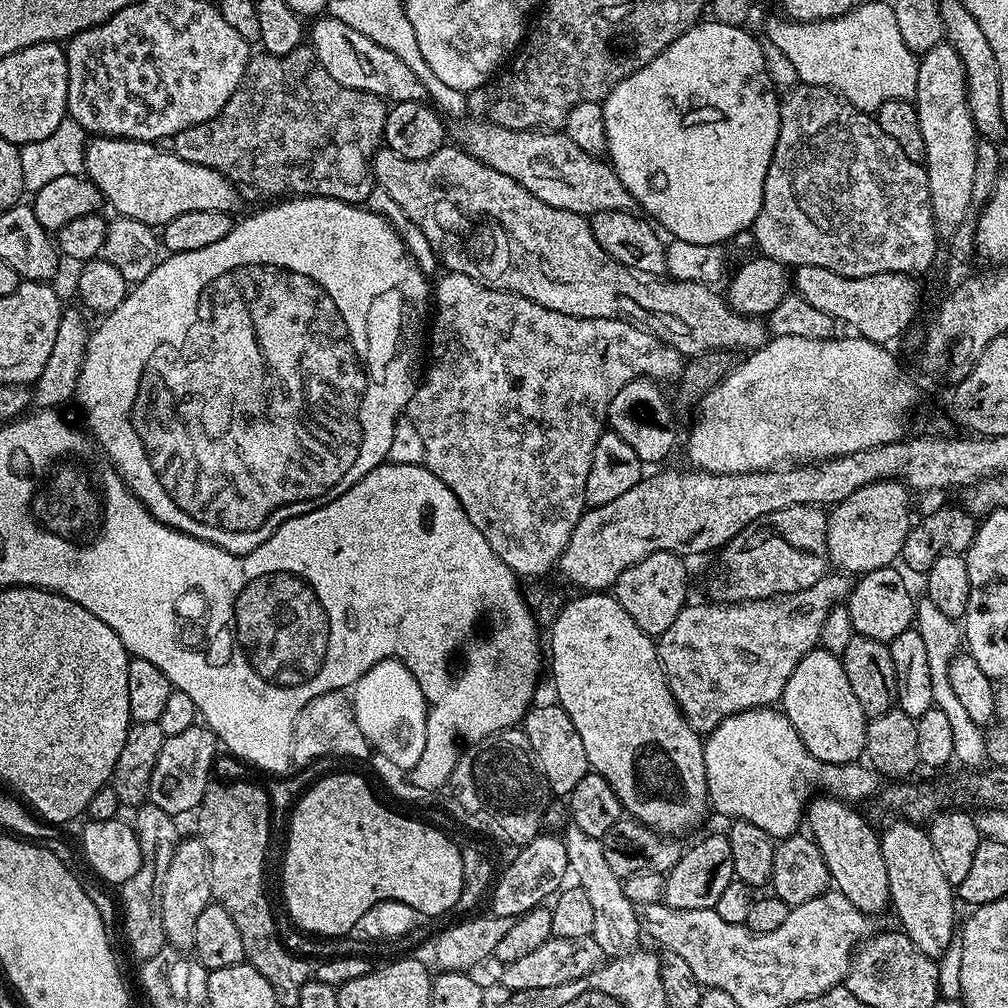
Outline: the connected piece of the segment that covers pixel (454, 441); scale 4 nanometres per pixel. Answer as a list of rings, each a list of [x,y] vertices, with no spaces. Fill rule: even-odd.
[[[448,272],[434,284],[434,315],[430,320],[430,359],[416,393],[408,403],[406,416],[412,421],[414,430],[418,430],[418,438],[422,438],[424,464],[434,475],[442,478],[442,482],[446,482],[450,490],[454,490],[454,498],[462,502],[462,510],[466,510],[470,522],[474,522],[482,538],[490,542],[490,550],[494,550],[494,554],[498,554],[498,558],[502,558],[502,562],[506,562],[506,566],[510,566],[510,570],[514,570],[517,577],[540,576],[551,568],[553,571],[559,565],[560,556],[574,534],[574,526],[578,526],[580,515],[586,510],[586,474],[590,474],[594,446],[598,446],[598,438],[606,430],[608,407],[614,394],[618,394],[618,390],[622,390],[626,382],[637,380],[639,376],[646,376],[649,380],[657,382],[675,381],[684,371],[685,363],[685,357],[681,356],[678,350],[674,350],[674,346],[662,342],[654,333],[632,323],[631,320],[578,318],[570,314],[558,314],[558,310],[546,310],[546,306],[530,298],[522,298],[513,292],[499,292],[474,282],[474,278],[466,278],[466,274]]]

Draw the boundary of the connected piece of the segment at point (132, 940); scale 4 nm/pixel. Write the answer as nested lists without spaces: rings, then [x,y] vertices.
[[[147,802],[135,809],[134,827],[136,837],[142,850],[142,862],[138,866],[138,874],[126,883],[119,885],[120,900],[124,903],[124,936],[137,956],[137,961],[143,962],[154,958],[158,950],[166,946],[164,926],[162,924],[162,882],[170,860],[174,858],[176,845],[182,839],[182,833],[176,829],[177,821],[166,810],[158,810],[158,806]]]

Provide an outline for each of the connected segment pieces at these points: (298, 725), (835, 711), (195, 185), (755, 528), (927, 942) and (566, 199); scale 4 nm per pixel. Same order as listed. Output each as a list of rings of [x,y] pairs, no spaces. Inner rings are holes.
[[[328,691],[312,698],[295,719],[291,746],[293,767],[306,766],[326,756],[364,758],[367,754],[370,754],[368,741],[357,724],[351,699],[343,691]]]
[[[817,646],[804,655],[802,662],[794,666],[790,682],[786,682],[782,711],[814,758],[824,763],[846,764],[859,761],[865,755],[868,720],[862,706],[858,706],[858,698],[854,698],[843,659],[837,653]]]
[[[96,136],[87,141],[87,148],[84,152],[83,171],[86,173],[88,179],[94,182],[94,186],[98,186],[98,190],[104,195],[107,207],[109,209],[113,208],[113,213],[134,218],[143,224],[163,226],[169,224],[174,218],[178,218],[178,214],[187,214],[189,210],[222,210],[223,212],[232,212],[235,209],[235,204],[240,200],[241,189],[233,181],[229,180],[227,176],[222,175],[222,173],[210,166],[198,166],[194,162],[186,162],[182,158],[178,158],[175,152],[171,150],[163,152],[160,148],[163,147],[157,146],[155,143],[147,140],[127,140],[124,136]]]
[[[803,504],[802,506],[790,506],[786,510],[774,510],[774,514],[766,514],[758,518],[746,530],[742,530],[729,544],[724,545],[720,556],[720,573],[716,576],[716,581],[712,584],[711,599],[716,602],[727,602],[729,604],[742,604],[746,600],[770,600],[778,596],[788,596],[791,592],[806,590],[814,586],[823,576],[829,575],[830,561],[828,558],[828,547],[826,546],[826,530],[828,529],[828,512],[823,507],[814,504]]]
[[[903,818],[893,819],[893,824],[885,832],[879,833],[882,846],[882,858],[886,858],[886,878],[890,878],[890,908],[900,919],[899,927],[922,950],[922,954],[933,958],[943,956],[946,949],[953,947],[958,930],[956,920],[957,897],[954,885],[946,882],[946,874],[942,874],[942,865],[938,863],[938,854],[934,854],[934,846],[930,842],[927,831],[919,823]]]
[[[472,118],[469,121],[469,124],[464,124],[460,128],[459,143],[464,151],[469,152],[476,160],[481,160],[486,166],[498,170],[498,174],[514,178],[514,182],[530,190],[530,194],[546,202],[546,206],[570,210],[585,218],[602,210],[628,210],[633,207],[632,195],[628,193],[626,186],[622,186],[611,163],[601,157],[592,156],[586,150],[582,150],[582,146],[570,142],[570,138],[563,130],[510,130],[506,126],[491,124],[488,120],[479,118]]]

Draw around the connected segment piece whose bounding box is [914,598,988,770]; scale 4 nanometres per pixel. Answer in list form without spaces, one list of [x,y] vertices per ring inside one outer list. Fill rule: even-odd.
[[[924,598],[917,603],[914,627],[922,634],[922,643],[926,645],[926,663],[930,666],[930,687],[934,689],[932,703],[938,710],[942,710],[942,714],[946,714],[954,733],[955,763],[965,764],[966,767],[972,768],[968,770],[979,769],[983,765],[980,763],[988,760],[985,729],[976,724],[974,718],[970,718],[970,714],[966,714],[962,702],[958,702],[958,697],[954,694],[954,686],[950,686],[950,662],[962,648],[961,625],[955,620],[946,618],[946,614],[942,614],[942,610],[934,606],[934,602]]]

